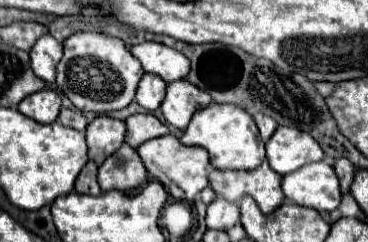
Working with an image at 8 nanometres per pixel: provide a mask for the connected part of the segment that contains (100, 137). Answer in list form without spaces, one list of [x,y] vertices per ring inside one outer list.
[[[110,116],[94,118],[86,128],[90,160],[94,160],[100,166],[110,154],[114,154],[122,146],[124,134],[126,134],[126,124],[122,120]]]

